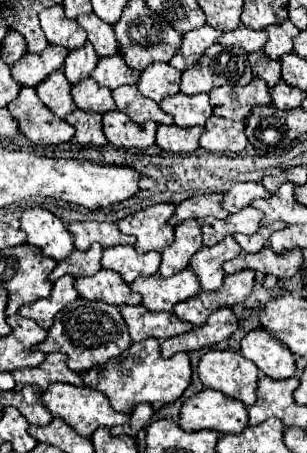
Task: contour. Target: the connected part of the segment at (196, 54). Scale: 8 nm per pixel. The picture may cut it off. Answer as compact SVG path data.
M204 25L200 29L194 29L194 31L188 31L188 35L184 35L182 39L182 47L180 51L172 57L170 65L176 67L178 71L186 71L186 69L192 69L192 65L196 65L196 61L204 55L204 51L214 45L218 41L222 33L212 29L209 25Z

